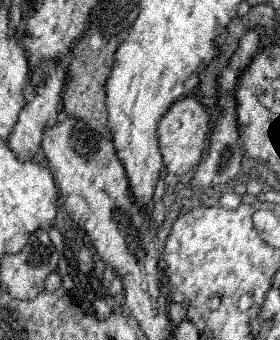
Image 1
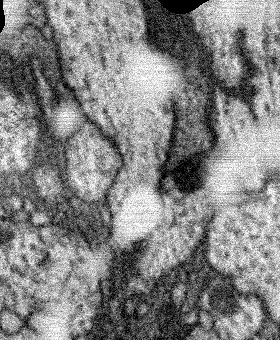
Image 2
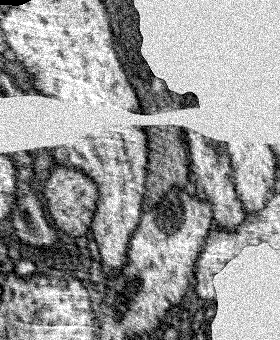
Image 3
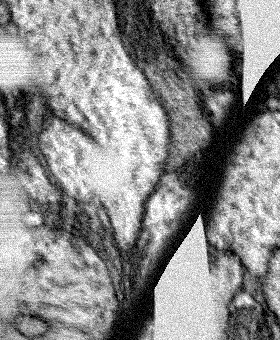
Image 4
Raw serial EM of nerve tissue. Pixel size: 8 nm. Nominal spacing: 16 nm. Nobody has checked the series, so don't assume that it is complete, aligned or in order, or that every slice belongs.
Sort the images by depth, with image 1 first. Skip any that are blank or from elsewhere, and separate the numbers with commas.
1, 3, 4, 2

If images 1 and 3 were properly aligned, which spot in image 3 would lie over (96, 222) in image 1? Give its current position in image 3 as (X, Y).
(157, 298)

